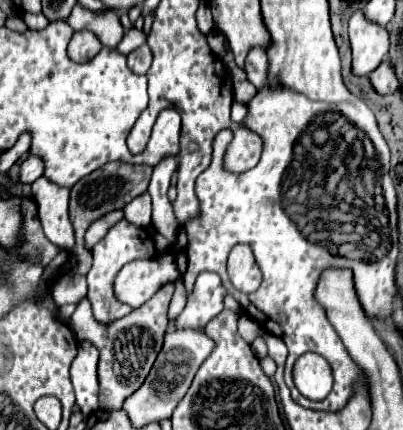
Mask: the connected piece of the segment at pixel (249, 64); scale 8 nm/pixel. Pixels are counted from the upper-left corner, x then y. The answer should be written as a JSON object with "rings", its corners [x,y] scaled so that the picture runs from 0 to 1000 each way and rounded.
{"rings":[[[625,109],[625,119],[610,133],[610,174],[615,188],[625,188],[640,207],[655,202],[660,193],[660,160],[665,160],[665,137],[660,137],[660,119],[650,109]]]}

